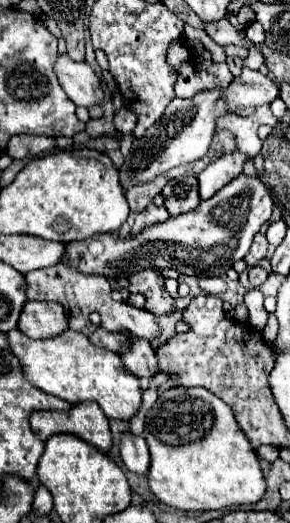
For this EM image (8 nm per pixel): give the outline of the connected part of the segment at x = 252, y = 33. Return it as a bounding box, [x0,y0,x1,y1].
[246,21,264,43]

